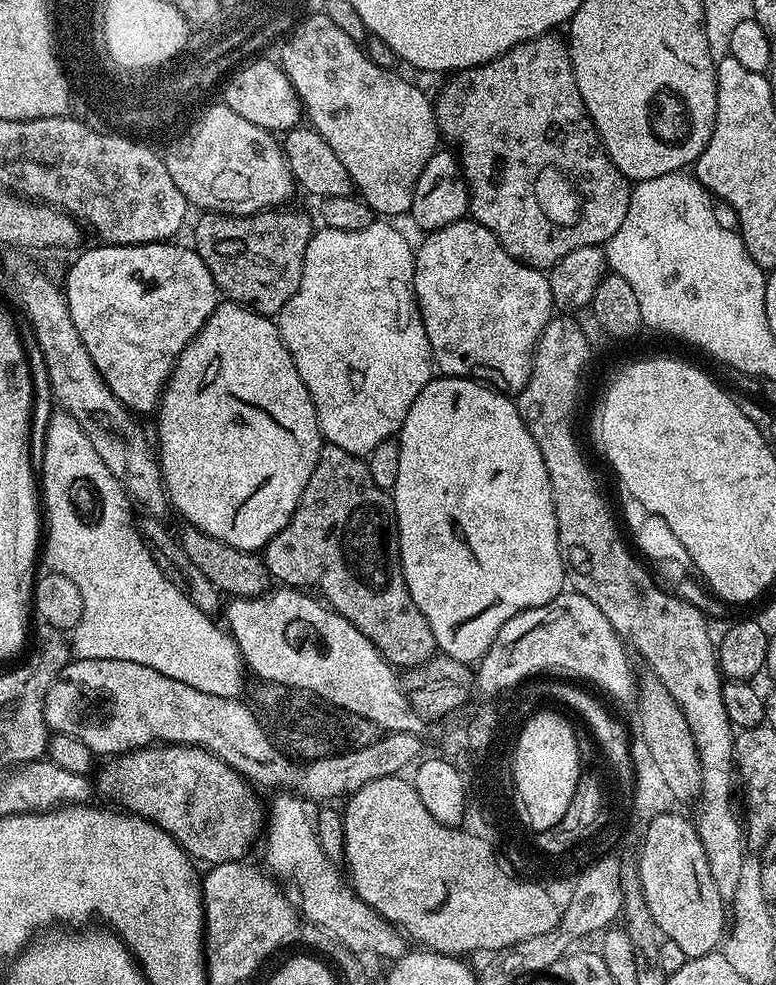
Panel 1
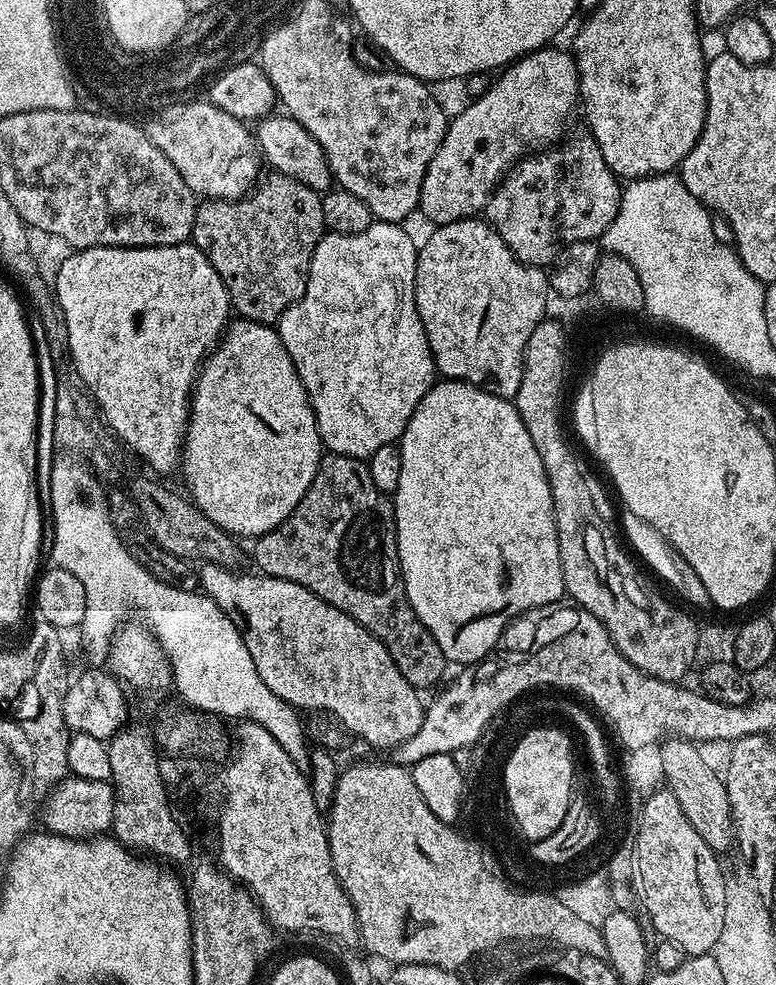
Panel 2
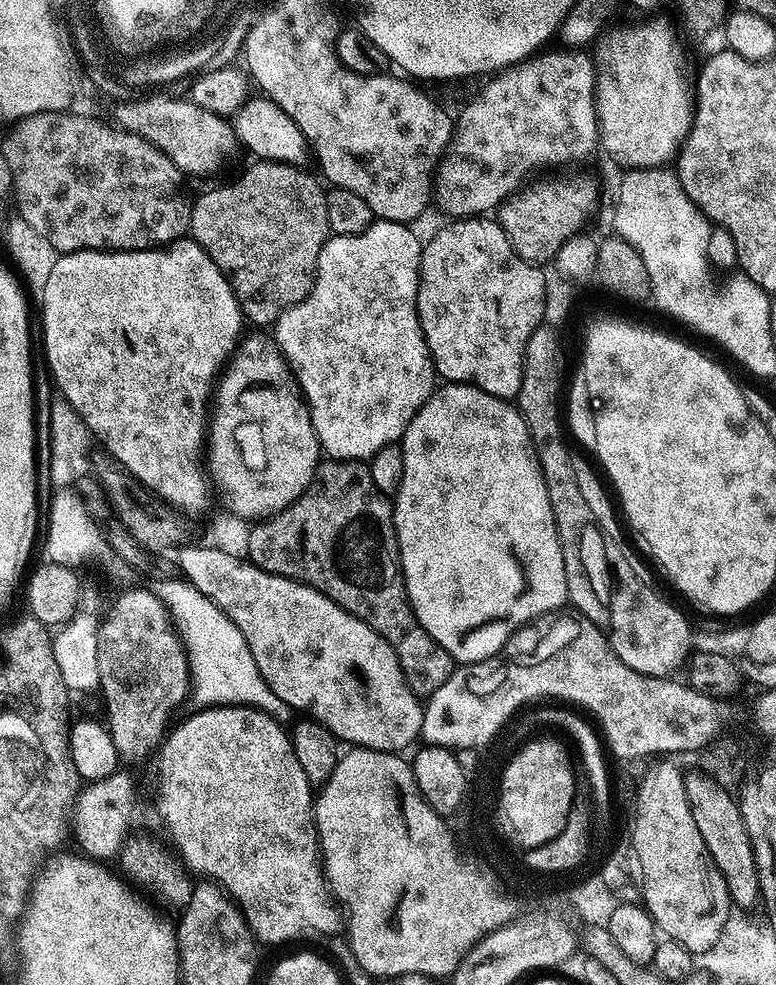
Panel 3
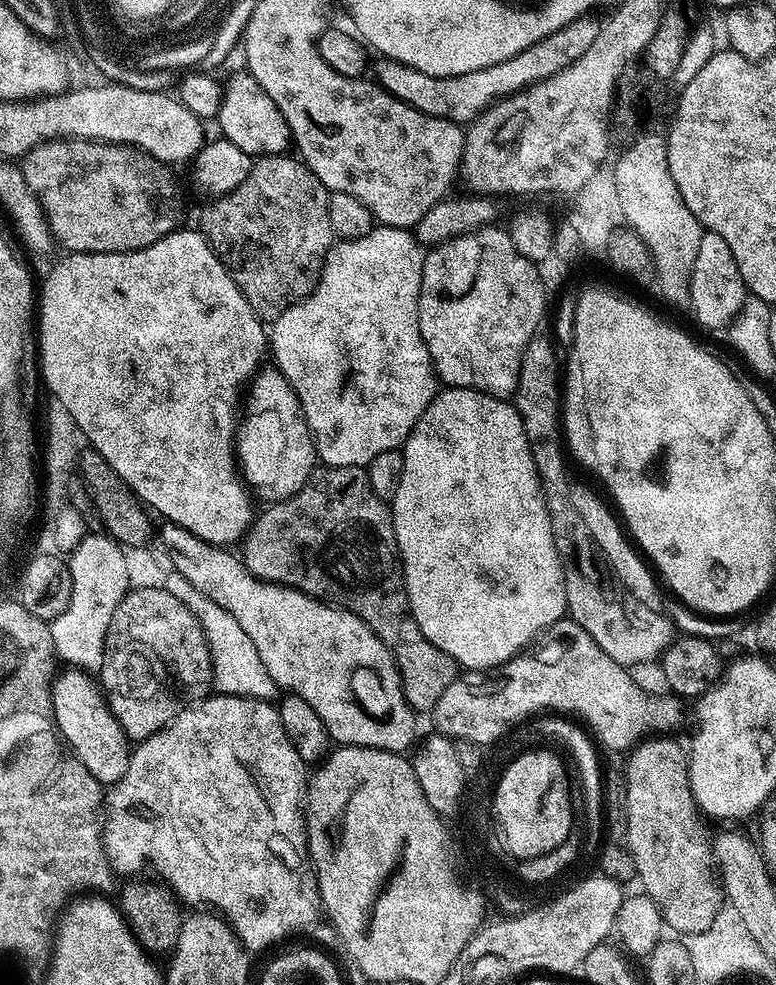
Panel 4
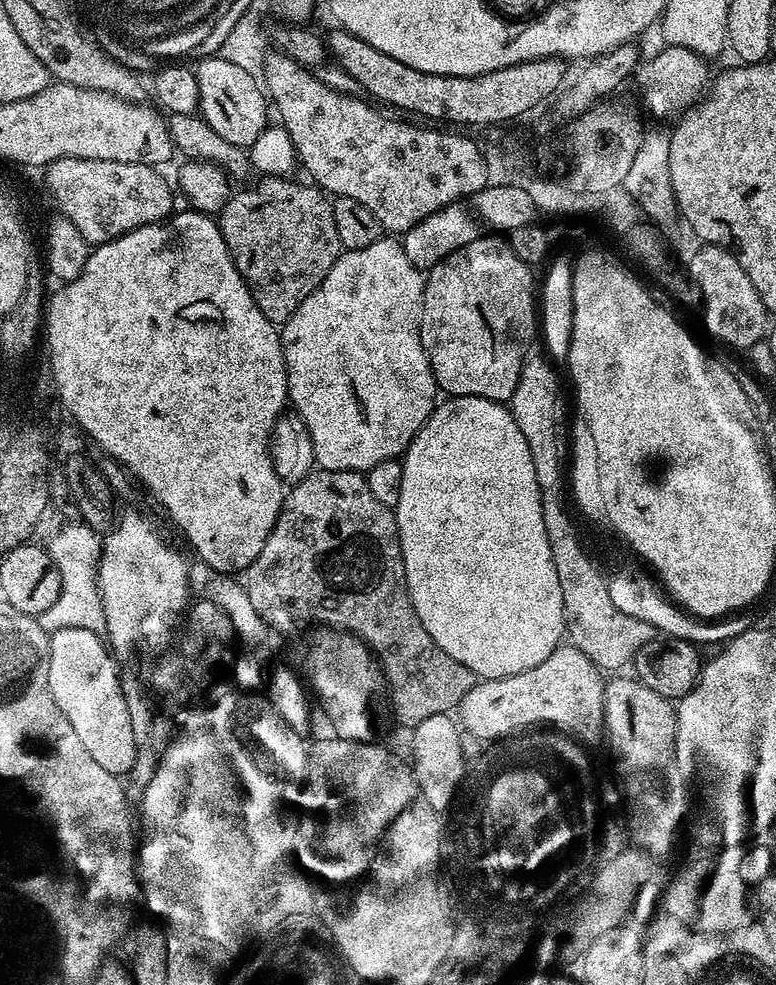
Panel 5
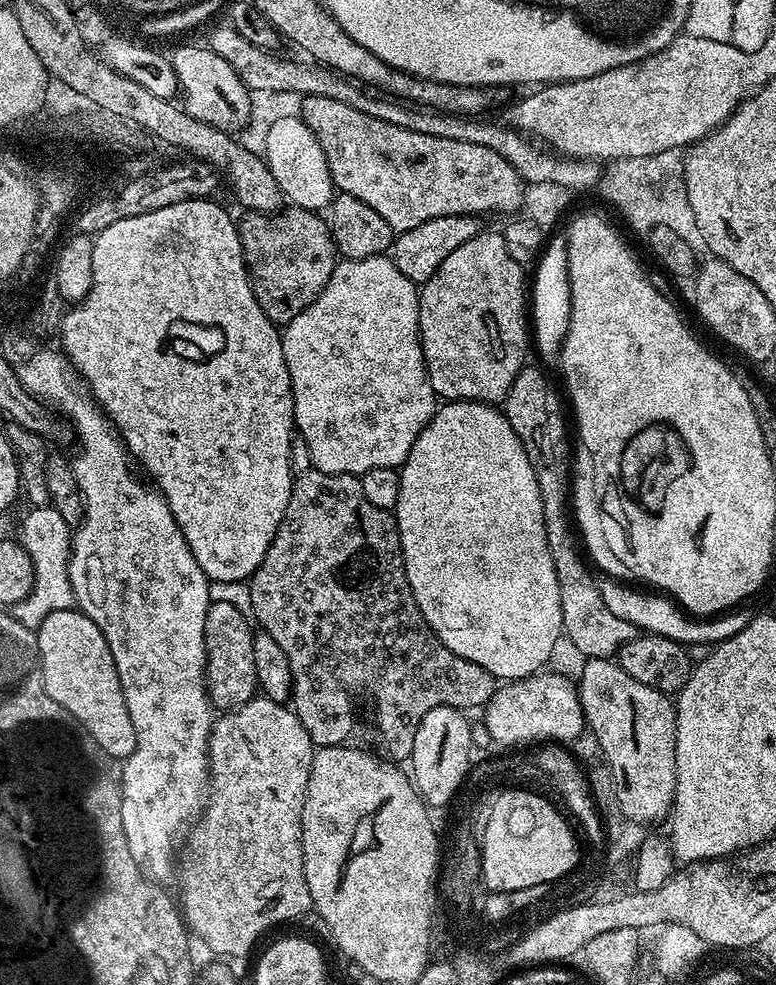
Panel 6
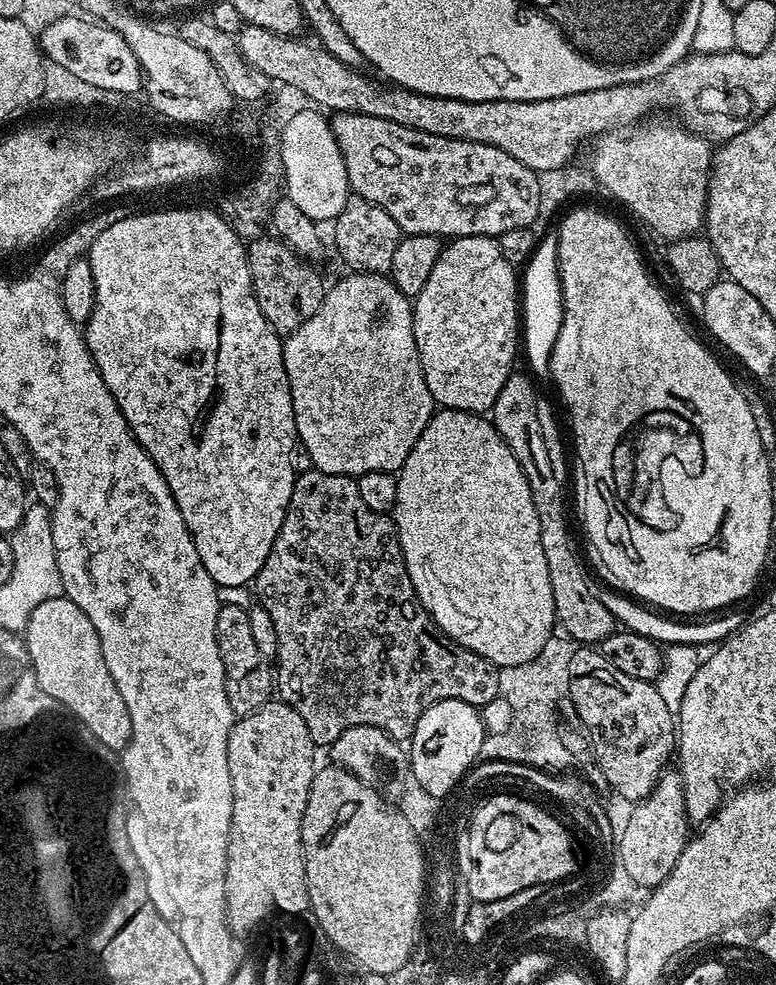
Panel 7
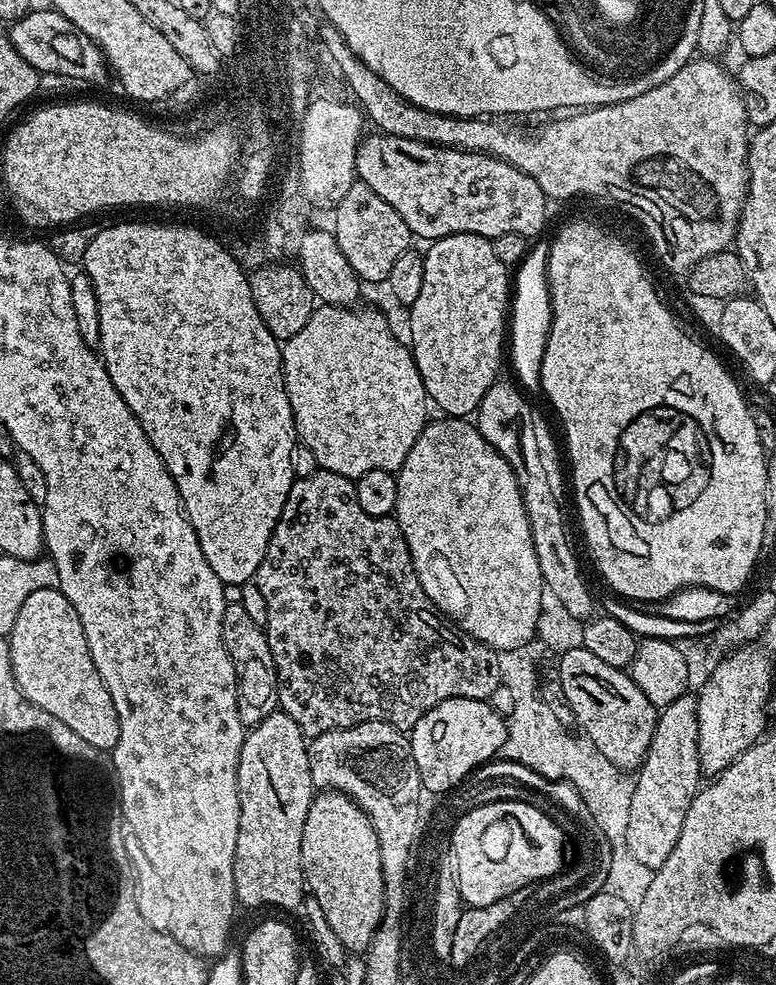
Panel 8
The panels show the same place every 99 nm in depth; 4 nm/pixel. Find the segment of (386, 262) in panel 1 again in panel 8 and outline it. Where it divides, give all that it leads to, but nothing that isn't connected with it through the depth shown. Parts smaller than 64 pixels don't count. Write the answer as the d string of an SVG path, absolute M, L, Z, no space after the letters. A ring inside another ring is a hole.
M320 304L313 312L310 322L306 322L306 326L302 330L298 330L298 334L294 334L294 338L285 340L282 344L284 385L286 386L286 394L290 398L290 410L294 414L294 426L299 443L308 448L310 454L314 454L317 465L323 471L342 474L349 478L366 474L366 470L399 472L402 462L406 462L406 454L410 454L410 446L414 446L414 442L418 442L418 434L422 434L424 425L430 420L428 391L422 382L422 374L418 374L418 366L412 357L411 347L392 333L392 328L382 313L375 312L372 308L360 307L339 308L333 304Z

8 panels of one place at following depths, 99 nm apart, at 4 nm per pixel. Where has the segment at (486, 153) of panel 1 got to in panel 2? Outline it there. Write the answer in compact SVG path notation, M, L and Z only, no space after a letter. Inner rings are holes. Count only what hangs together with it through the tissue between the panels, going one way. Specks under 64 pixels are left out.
M591 134L583 135L572 136L559 146L549 147L536 154L540 156L529 155L521 159L515 171L488 199L488 204L483 210L487 223L491 224L492 229L502 238L502 242L510 246L510 250L523 264L548 266L567 244L583 240L599 241L618 214L621 181L610 170L610 166L606 166L596 139Z

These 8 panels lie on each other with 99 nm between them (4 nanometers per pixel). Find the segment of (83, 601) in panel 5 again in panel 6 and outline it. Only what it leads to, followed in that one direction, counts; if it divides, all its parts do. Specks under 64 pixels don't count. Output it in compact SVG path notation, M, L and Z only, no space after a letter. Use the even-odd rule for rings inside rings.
M55 506L47 508L29 507L28 513L20 520L20 545L30 554L32 579L34 581L28 595L18 605L18 618L30 629L37 629L40 623L54 610L66 610L73 607L76 598L72 593L68 577L68 558L72 550L72 532L69 521Z

